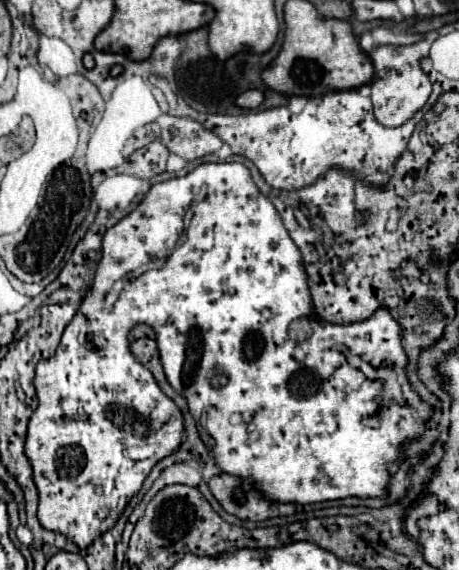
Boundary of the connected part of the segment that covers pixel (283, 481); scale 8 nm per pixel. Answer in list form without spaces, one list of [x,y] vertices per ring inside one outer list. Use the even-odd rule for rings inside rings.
[[[203,163],[199,167],[195,167],[191,173],[187,173],[185,177],[177,177],[177,179],[169,179],[163,183],[153,185],[147,195],[143,197],[143,201],[127,215],[123,217],[117,225],[113,225],[105,237],[103,237],[103,257],[99,261],[97,273],[95,273],[95,283],[91,287],[91,291],[87,293],[87,297],[83,299],[77,315],[73,317],[73,321],[69,323],[69,327],[63,333],[63,339],[55,351],[53,357],[39,361],[37,371],[35,371],[35,389],[37,389],[37,399],[39,405],[35,409],[35,413],[29,419],[29,431],[27,431],[27,441],[25,441],[25,455],[31,461],[33,467],[33,479],[35,485],[39,489],[39,523],[49,529],[49,531],[59,531],[63,533],[67,539],[71,539],[73,543],[77,543],[81,549],[85,549],[87,545],[91,545],[99,535],[110,530],[117,522],[119,516],[124,511],[126,505],[131,501],[131,497],[141,489],[145,477],[149,475],[149,471],[155,467],[157,461],[161,461],[163,457],[169,457],[171,453],[175,453],[183,441],[185,441],[185,423],[183,423],[183,413],[181,409],[175,405],[173,399],[169,399],[159,385],[155,383],[155,377],[151,375],[151,371],[131,353],[131,347],[127,343],[127,347],[119,347],[119,343],[123,343],[123,339],[129,339],[129,331],[137,325],[137,323],[147,323],[155,329],[157,333],[157,345],[159,345],[159,353],[161,353],[161,361],[163,361],[163,369],[165,375],[169,379],[169,383],[185,395],[187,403],[189,403],[189,411],[195,417],[195,421],[199,421],[199,425],[205,429],[205,433],[213,439],[213,447],[211,451],[215,451],[215,461],[219,463],[219,467],[231,475],[239,475],[249,483],[255,483],[259,487],[259,491],[263,491],[267,497],[279,501],[279,503],[317,503],[317,501],[327,501],[327,499],[345,499],[345,497],[385,497],[387,493],[387,483],[391,473],[397,469],[397,451],[399,445],[405,443],[407,439],[419,437],[419,433],[425,427],[425,421],[429,419],[429,415],[433,413],[431,407],[427,407],[419,395],[411,389],[407,377],[405,377],[405,365],[407,365],[407,357],[403,353],[401,347],[401,331],[399,325],[395,323],[395,319],[391,319],[391,315],[387,315],[387,311],[379,309],[371,319],[359,321],[359,323],[349,323],[349,325],[335,325],[335,323],[327,323],[321,321],[315,311],[313,311],[313,299],[311,299],[311,291],[309,291],[309,277],[307,271],[303,267],[303,257],[299,247],[293,243],[293,239],[289,237],[275,205],[261,195],[261,191],[257,189],[249,169],[241,163]],[[191,209],[191,221],[189,227],[185,229],[185,215]],[[163,259],[163,267],[161,269],[149,269],[145,271],[141,277],[129,281],[123,291],[119,293],[119,299],[115,301],[115,305],[105,311],[101,309],[101,301],[105,299],[105,295],[109,293],[111,285],[123,277],[127,277],[131,271],[151,263]],[[299,317],[307,317],[313,323],[313,335],[305,341],[305,343],[295,343],[287,337],[287,327],[293,319]],[[335,343],[343,343],[345,347],[355,347],[357,355],[361,357],[371,357],[371,363],[377,365],[391,365],[397,375],[399,375],[399,383],[403,387],[403,395],[407,397],[409,405],[407,407],[399,407],[399,405],[391,405],[389,409],[383,409],[381,413],[381,425],[379,427],[369,427],[363,425],[361,419],[373,417],[377,413],[377,399],[381,393],[381,383],[379,381],[367,381],[363,377],[361,371],[353,369],[351,365],[347,365],[345,357],[337,351],[331,349],[331,345]],[[299,345],[299,349],[305,353],[305,357],[299,361],[295,359],[295,347]],[[139,445],[151,445],[155,447],[153,453],[149,457],[135,457],[131,459],[129,455],[123,455],[123,451],[127,451],[127,447],[139,447]]]

